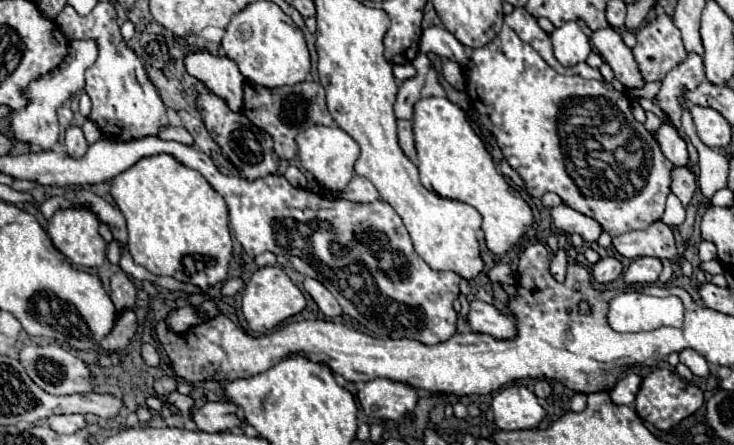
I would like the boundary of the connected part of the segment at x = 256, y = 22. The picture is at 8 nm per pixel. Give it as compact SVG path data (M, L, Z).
M255 1L241 9L225 27L221 47L225 55L237 63L245 79L269 89L297 85L305 81L311 69L303 31L273 1Z

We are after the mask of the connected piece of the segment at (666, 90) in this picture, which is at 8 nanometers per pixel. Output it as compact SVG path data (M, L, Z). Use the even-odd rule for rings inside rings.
M689 53L687 61L683 61L683 65L679 65L671 73L667 73L667 77L661 81L661 89L653 97L653 103L667 113L667 117L671 119L675 129L679 129L679 131L683 129L681 127L683 105L679 103L679 99L685 97L685 91L699 87L703 81L705 81L703 59L697 53Z

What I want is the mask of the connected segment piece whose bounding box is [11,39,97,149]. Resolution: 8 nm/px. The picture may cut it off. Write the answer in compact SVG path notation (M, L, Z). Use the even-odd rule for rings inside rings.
M93 39L83 41L71 41L67 47L67 57L63 59L63 65L55 67L51 73L39 77L39 81L33 81L29 85L29 105L21 111L11 111L11 129L13 137L19 141L27 141L33 145L39 145L41 149L53 149L59 141L59 123L57 123L57 107L63 105L71 95L83 89L85 85L85 71L91 67L97 59L97 43Z

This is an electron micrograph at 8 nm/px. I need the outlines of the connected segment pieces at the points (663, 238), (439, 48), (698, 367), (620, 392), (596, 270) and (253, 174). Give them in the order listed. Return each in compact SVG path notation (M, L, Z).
M655 221L647 229L641 231L629 231L613 239L613 247L627 259L637 259L637 257L659 257L659 259L669 259L677 261L681 265L683 275L691 277L693 269L687 259L681 259L677 255L677 245L673 239L673 231L669 225Z
M427 27L421 35L421 51L423 53L433 51L445 59L455 59L461 65L467 63L463 45L445 27Z
M683 349L679 353L679 359L681 359L681 363L685 363L693 371L693 375L697 375L697 377L707 377L709 375L709 365L697 351Z
M629 373L611 389L611 397L615 397L617 405L633 405L639 387L641 387L641 377L635 373Z
M607 255L593 265L593 277L597 283L615 281L617 277L621 277L621 273L623 273L623 263L613 255Z
M215 93L197 95L197 111L201 113L201 119L207 123L207 131L211 133L213 141L221 147L223 155L239 169L241 175L253 181L253 179L265 177L267 173L277 173L279 157L273 151L271 137L259 127L255 127L243 113L233 113L227 107L227 103Z

